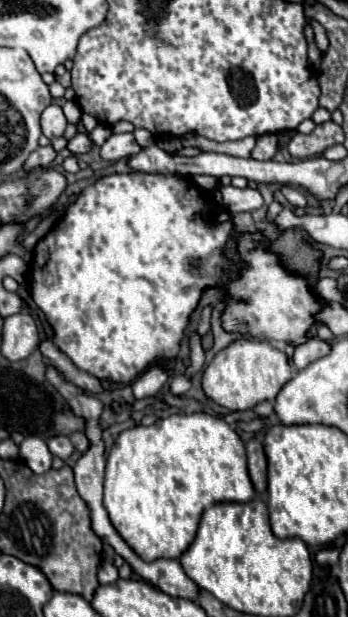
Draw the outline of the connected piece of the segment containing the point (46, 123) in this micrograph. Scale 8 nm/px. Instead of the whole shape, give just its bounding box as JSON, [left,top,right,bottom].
[40,105,68,139]

